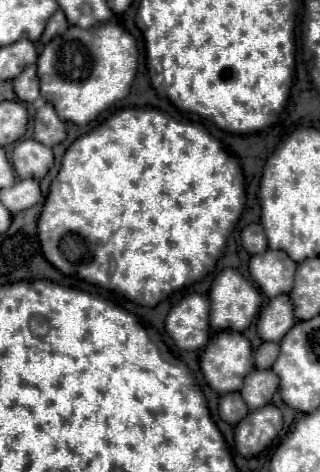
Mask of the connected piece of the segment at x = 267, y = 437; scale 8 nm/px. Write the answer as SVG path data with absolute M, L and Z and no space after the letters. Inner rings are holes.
M274 404L254 410L244 420L240 420L234 430L236 450L242 456L258 456L278 436L280 430L282 414Z

